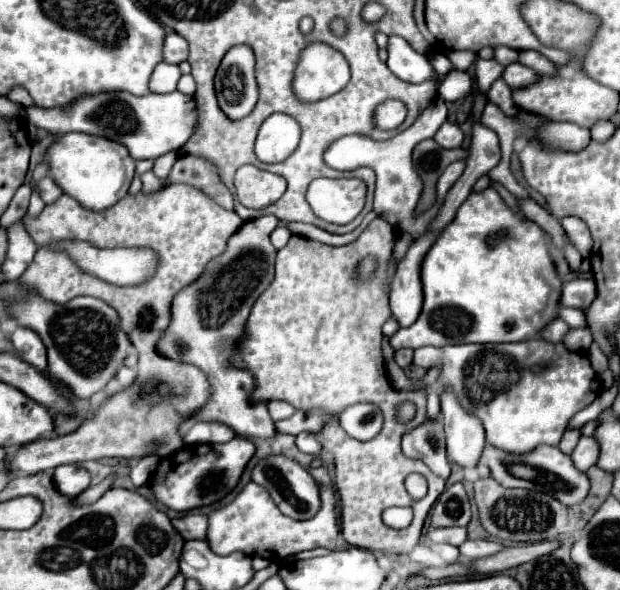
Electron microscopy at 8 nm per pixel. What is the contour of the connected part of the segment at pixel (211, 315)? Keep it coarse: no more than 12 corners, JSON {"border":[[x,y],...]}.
{"border":[[278,219],[246,221],[174,295],[160,355],[210,383],[192,421],[270,439],[286,401],[248,403],[228,367],[254,301],[274,277]]}

